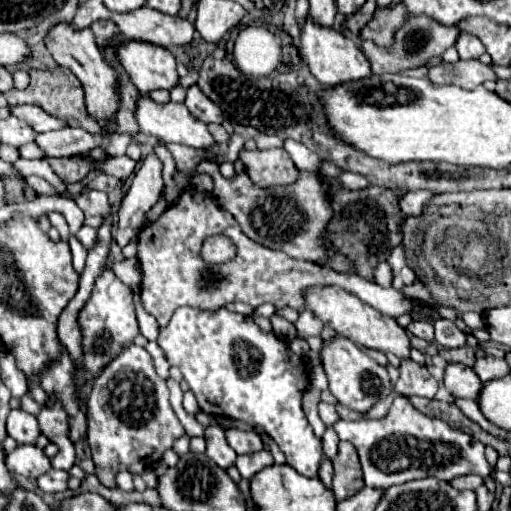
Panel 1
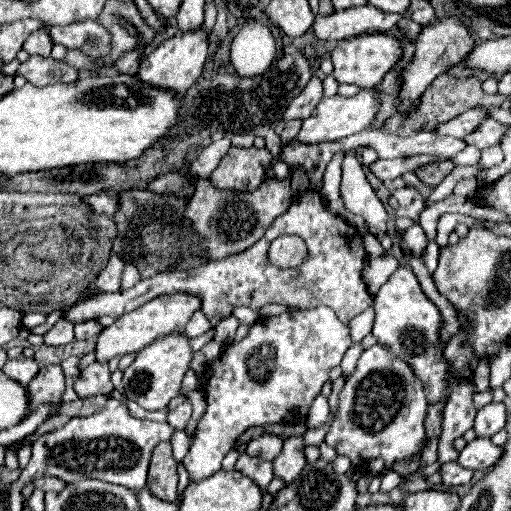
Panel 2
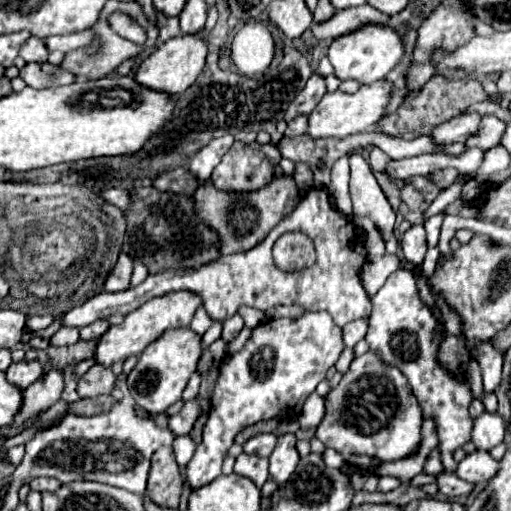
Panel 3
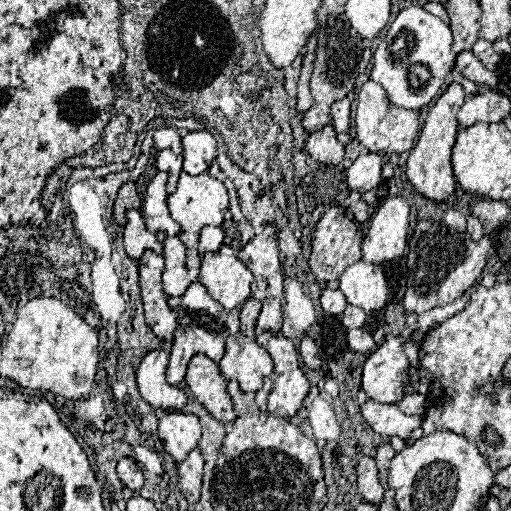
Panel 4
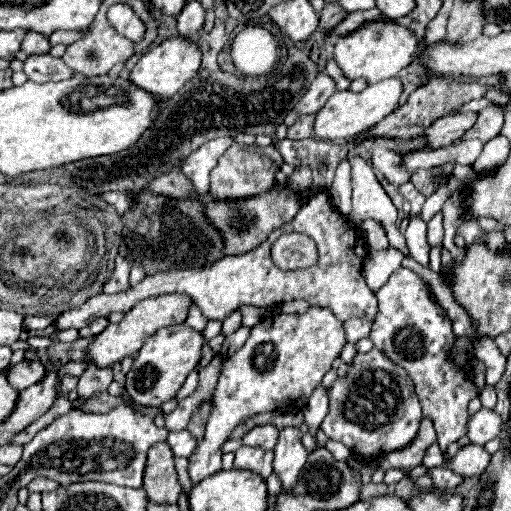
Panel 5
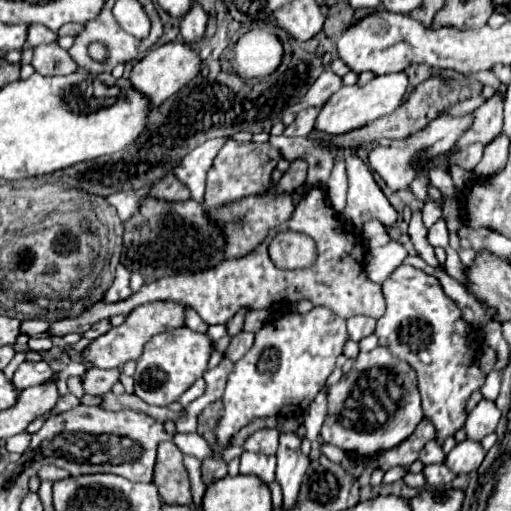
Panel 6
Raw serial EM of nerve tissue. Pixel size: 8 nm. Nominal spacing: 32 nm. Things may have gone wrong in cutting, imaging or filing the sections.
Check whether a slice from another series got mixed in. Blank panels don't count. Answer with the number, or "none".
4

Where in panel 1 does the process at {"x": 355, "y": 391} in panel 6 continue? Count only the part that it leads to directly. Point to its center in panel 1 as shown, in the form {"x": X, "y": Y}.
{"x": 130, "y": 424}

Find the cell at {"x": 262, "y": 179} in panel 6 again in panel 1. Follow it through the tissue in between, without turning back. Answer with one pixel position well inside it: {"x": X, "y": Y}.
{"x": 273, "y": 168}

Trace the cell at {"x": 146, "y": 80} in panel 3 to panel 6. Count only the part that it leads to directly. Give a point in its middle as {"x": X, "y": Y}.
{"x": 163, "y": 73}

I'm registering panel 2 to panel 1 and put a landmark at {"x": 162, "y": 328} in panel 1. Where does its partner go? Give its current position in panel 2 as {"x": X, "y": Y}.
{"x": 347, "y": 328}

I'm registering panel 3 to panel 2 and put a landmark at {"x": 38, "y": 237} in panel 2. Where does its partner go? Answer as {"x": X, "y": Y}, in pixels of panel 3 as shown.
{"x": 47, "y": 232}

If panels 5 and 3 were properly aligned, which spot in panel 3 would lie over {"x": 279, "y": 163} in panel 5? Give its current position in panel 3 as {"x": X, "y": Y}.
{"x": 279, "y": 159}

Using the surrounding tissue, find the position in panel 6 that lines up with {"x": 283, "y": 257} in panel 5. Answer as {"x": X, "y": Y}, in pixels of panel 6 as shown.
{"x": 281, "y": 256}

